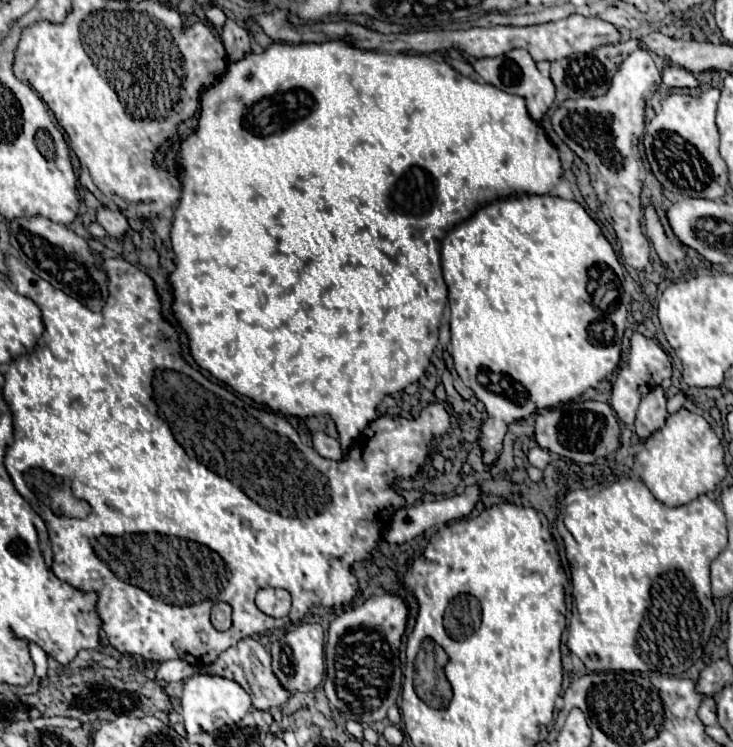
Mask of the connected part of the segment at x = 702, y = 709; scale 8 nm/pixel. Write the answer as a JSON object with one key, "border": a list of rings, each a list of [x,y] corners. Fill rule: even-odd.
{"border":[[[704,697],[698,707],[698,717],[704,725],[716,725],[716,703],[714,697]]]}

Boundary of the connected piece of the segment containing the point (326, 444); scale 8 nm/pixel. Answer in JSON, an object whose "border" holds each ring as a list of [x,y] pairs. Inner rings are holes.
{"border":[[[314,433],[312,443],[314,443],[316,453],[322,455],[324,459],[332,459],[332,461],[340,461],[340,459],[342,459],[340,445],[338,445],[338,441],[332,439],[330,435],[326,435],[326,433]]]}

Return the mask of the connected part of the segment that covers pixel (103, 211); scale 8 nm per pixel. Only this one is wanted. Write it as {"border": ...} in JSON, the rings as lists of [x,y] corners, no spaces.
{"border":[[[98,207],[96,209],[96,221],[106,229],[108,235],[112,235],[116,239],[122,239],[126,229],[128,229],[128,221],[126,221],[126,217],[118,209]]]}

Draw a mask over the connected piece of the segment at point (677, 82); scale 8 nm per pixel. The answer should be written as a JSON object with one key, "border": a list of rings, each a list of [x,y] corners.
{"border":[[[666,65],[662,69],[662,83],[666,87],[696,87],[698,85],[694,75],[678,65]]]}

